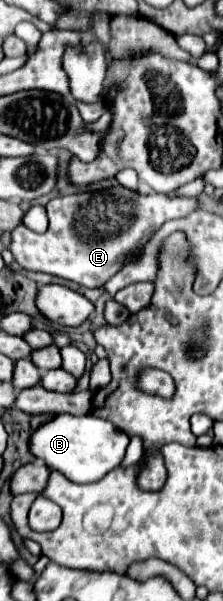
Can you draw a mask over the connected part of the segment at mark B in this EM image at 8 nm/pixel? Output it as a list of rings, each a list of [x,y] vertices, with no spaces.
[[[56,414],[52,420],[40,424],[30,436],[30,454],[40,458],[50,470],[64,474],[70,482],[86,484],[100,480],[106,472],[114,470],[124,458],[130,438],[116,430],[110,422],[96,416]]]

